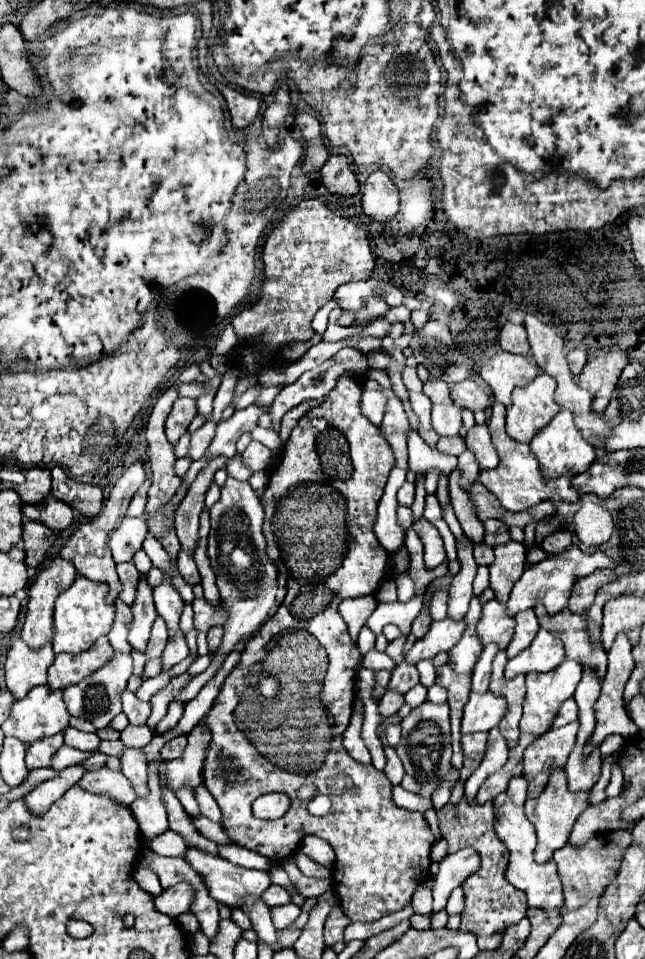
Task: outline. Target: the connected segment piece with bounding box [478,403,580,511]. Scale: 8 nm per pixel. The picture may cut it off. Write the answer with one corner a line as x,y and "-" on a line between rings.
494,403
488,427
490,427
490,433
492,433
492,443
494,443
498,455
500,455
500,465
496,469
492,469
492,471
484,471
478,477
478,481
492,495
496,495
496,499
500,501
500,507
504,507
506,511
524,511
524,509
540,503
540,501
546,501
546,499
560,499
560,501
568,501
568,503
578,501
580,493
572,487
574,473
564,473
564,475
560,475
556,479
546,479
538,459
530,451
530,445
514,441
512,437
506,435
506,431
504,431
504,415
506,415
506,407
500,405
500,403

